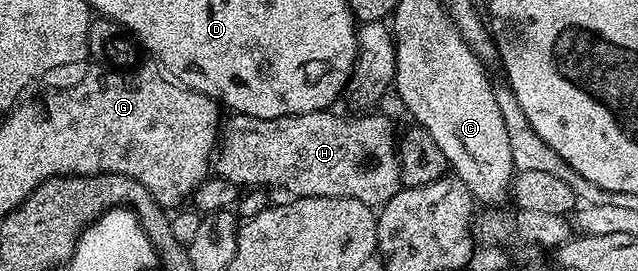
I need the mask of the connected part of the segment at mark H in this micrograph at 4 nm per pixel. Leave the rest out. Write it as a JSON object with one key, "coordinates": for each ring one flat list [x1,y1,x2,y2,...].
{"coordinates":[[328,109,318,113,290,113,275,119,255,119,233,113,230,121,219,129,216,176,240,187,274,185,277,189,286,189,293,197,353,198,369,208,380,208,402,188,395,129,385,116,376,113,363,113,357,119,349,119,333,112]]}

